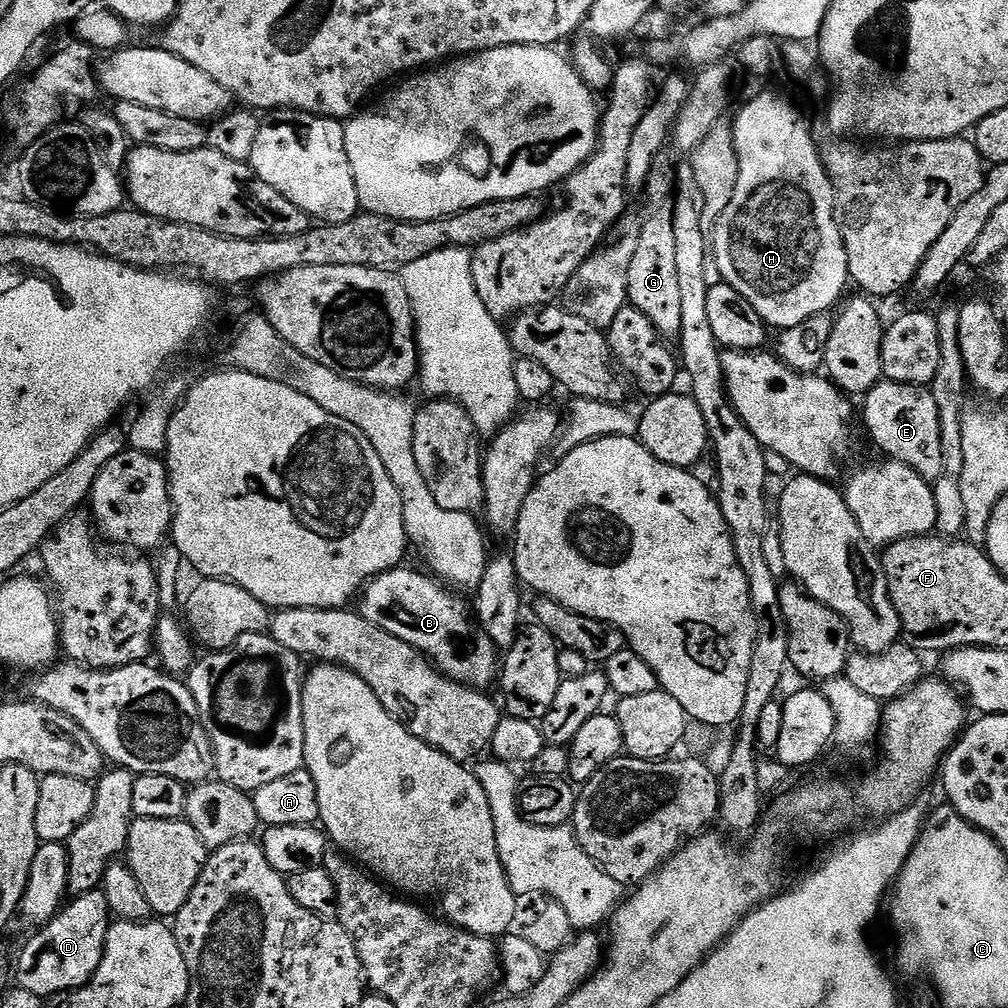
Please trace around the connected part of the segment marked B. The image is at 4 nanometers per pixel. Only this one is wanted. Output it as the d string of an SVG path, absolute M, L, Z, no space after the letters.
M408 567L392 568L369 580L358 600L360 615L394 634L394 638L402 638L402 642L414 646L454 682L467 688L491 689L491 684L493 687L497 683L502 656L490 634L480 627L473 609L469 605L467 608L454 593L447 592L452 590L439 579L423 576Z

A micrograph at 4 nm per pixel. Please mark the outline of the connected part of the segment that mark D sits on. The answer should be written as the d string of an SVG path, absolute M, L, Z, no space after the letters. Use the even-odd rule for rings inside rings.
M103 891L82 892L69 899L59 915L39 930L24 944L20 957L14 960L14 980L19 987L45 998L72 992L94 978L104 957L108 930L114 917Z

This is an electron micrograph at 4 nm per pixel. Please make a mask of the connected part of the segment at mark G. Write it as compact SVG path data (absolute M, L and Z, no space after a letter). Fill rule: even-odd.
M656 210L645 224L639 225L638 252L630 265L627 303L642 310L665 338L676 338L682 326L682 293L678 282L677 246L671 211Z

